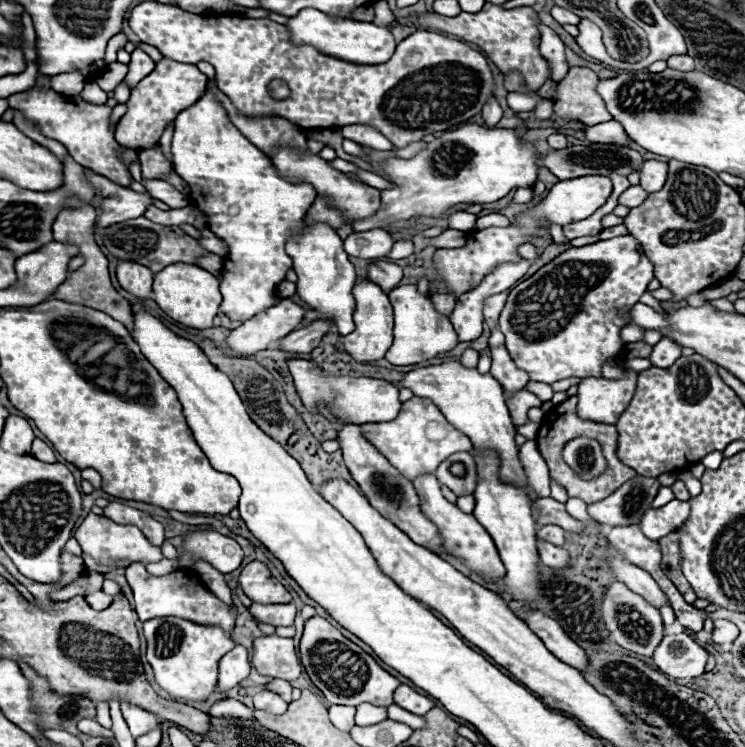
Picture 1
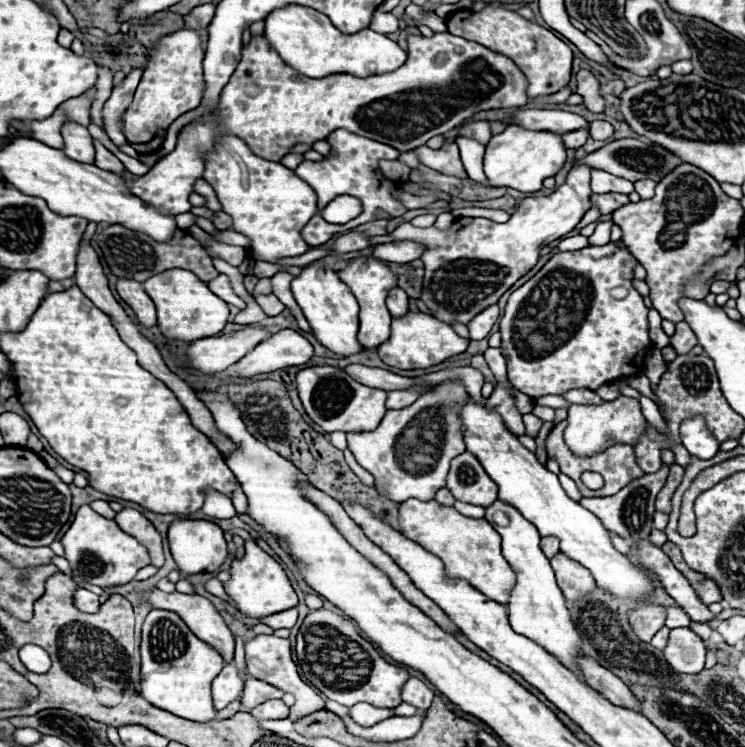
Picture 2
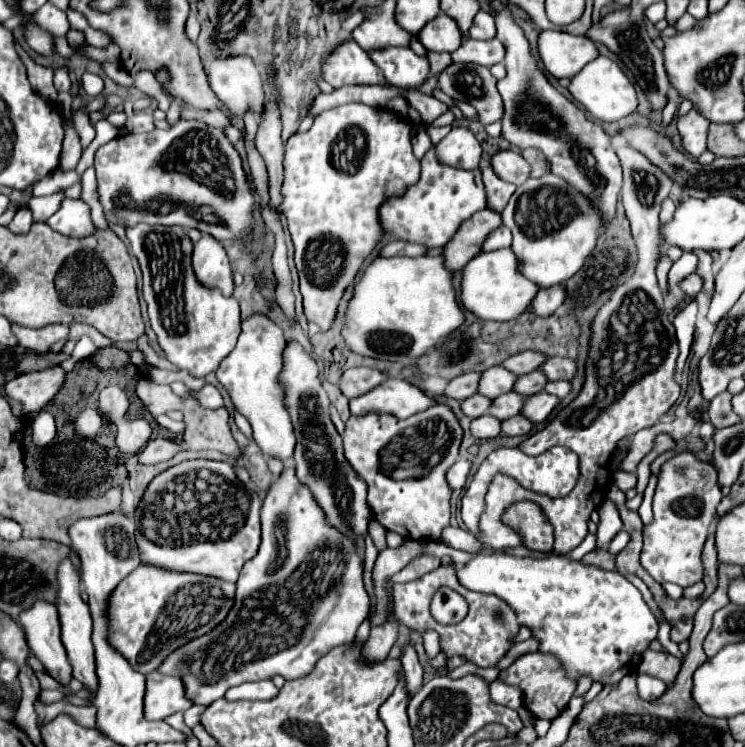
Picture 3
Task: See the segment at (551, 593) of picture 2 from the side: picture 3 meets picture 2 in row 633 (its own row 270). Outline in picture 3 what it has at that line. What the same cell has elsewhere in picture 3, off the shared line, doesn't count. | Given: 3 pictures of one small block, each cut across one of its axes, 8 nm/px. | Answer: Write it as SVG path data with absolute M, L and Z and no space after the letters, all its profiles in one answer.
M544 174L542 178L530 178L522 186L518 186L502 212L502 224L506 224L514 236L512 250L518 258L518 272L540 288L562 284L570 276L574 276L582 268L586 256L592 252L600 232L604 230L600 216L596 216L588 200L584 200L572 186L564 184L564 180L552 174Z

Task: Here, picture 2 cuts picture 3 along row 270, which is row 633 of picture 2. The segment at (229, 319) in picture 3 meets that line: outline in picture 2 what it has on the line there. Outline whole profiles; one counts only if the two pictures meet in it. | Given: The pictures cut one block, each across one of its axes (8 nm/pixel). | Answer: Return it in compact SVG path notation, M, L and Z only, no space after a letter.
M150 610L142 626L142 670L140 684L142 696L154 706L168 710L180 718L194 722L208 722L216 718L212 704L212 678L222 670L224 660L220 652L212 650L206 642L200 642L188 626L168 610Z

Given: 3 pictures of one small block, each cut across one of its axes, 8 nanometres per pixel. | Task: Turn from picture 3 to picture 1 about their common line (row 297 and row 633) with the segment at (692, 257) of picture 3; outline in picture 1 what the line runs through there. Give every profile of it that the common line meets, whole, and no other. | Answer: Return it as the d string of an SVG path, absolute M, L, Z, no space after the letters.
M680 632L664 636L652 658L660 672L672 678L698 678L704 674L708 652L688 634Z

